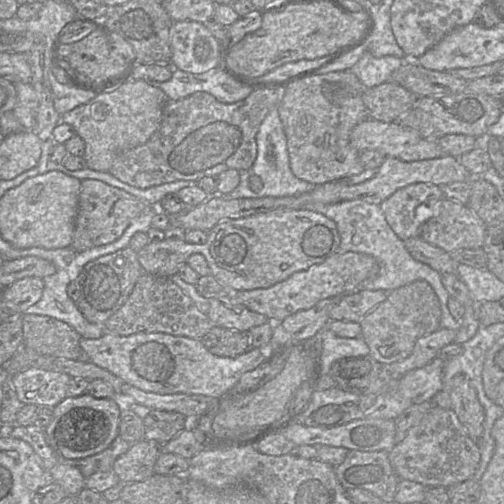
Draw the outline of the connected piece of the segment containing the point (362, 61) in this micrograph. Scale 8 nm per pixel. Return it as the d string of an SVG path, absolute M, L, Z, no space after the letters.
M365 51L350 71L365 88L373 88L389 81L392 73L404 63L404 60L394 56L376 58L369 51Z

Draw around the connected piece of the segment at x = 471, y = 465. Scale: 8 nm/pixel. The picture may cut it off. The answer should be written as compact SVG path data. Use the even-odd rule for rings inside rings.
M432 405L420 423L390 450L388 458L401 480L417 482L426 488L447 488L472 479L480 462L480 451L452 409Z

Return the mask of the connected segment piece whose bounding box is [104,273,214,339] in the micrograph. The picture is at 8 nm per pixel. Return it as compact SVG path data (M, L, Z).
M143 273L136 281L126 302L105 322L104 326L105 332L123 336L139 332L161 332L201 339L214 325L170 278Z

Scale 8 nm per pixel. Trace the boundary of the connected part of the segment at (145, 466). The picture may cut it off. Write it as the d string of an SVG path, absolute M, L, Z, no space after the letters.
M145 438L130 445L112 466L113 473L121 484L146 480L154 473L154 465L161 453L161 445Z

